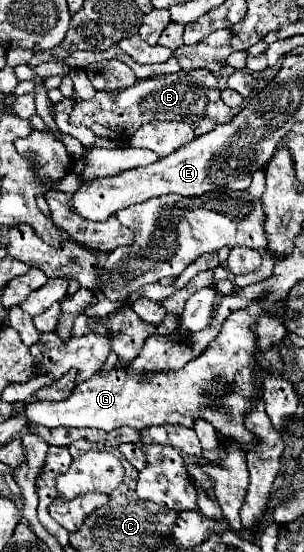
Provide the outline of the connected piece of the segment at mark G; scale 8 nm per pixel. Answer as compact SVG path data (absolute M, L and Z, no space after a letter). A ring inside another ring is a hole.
M252 301L244 311L234 311L226 319L220 337L216 337L198 359L190 361L190 365L184 365L182 369L130 373L126 365L118 363L110 373L96 373L82 381L66 401L38 401L26 405L26 417L30 423L44 427L92 427L100 431L114 431L124 425L146 429L168 423L192 427L194 419L206 419L218 433L226 439L238 441L242 449L248 451L254 443L254 435L244 427L244 415L250 411L260 389L254 381L260 379L264 371L276 375L284 371L282 357L276 349L268 349L260 361L254 359L256 335L252 333L252 327L262 315L266 315L266 309L262 309L258 301Z

